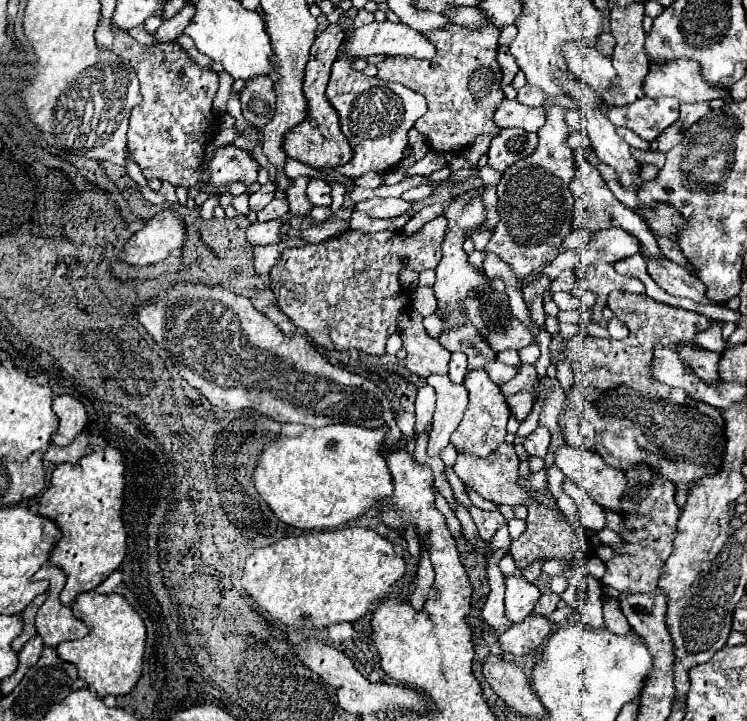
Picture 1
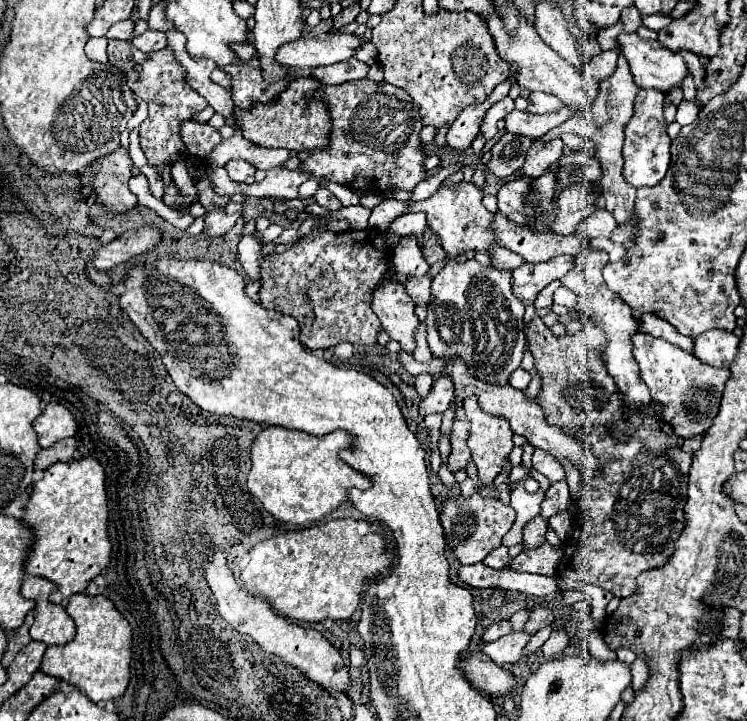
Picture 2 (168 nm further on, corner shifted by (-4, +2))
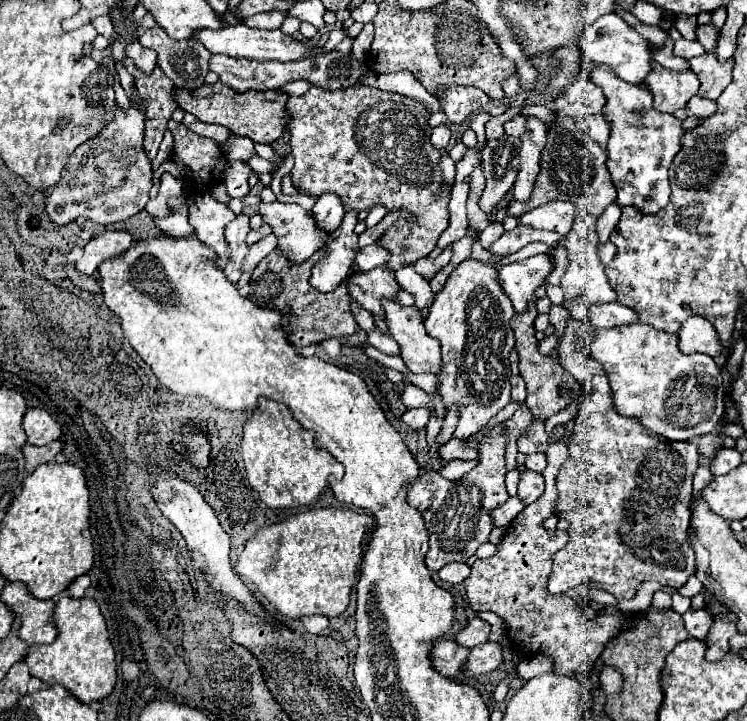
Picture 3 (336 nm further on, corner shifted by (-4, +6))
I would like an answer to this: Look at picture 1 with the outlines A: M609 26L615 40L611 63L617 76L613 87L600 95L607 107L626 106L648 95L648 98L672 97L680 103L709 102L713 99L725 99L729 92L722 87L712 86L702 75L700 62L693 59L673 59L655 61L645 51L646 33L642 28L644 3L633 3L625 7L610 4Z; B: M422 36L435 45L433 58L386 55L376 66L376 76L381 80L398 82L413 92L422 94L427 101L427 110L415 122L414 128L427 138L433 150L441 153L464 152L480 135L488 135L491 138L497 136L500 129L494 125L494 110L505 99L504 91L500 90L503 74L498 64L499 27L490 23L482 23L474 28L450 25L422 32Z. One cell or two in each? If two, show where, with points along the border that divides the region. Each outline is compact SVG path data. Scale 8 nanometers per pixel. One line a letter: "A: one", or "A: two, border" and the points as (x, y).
A: two, border (650, 59), (648, 61), (648, 69), (641, 82), (641, 88), (645, 94)
B: one

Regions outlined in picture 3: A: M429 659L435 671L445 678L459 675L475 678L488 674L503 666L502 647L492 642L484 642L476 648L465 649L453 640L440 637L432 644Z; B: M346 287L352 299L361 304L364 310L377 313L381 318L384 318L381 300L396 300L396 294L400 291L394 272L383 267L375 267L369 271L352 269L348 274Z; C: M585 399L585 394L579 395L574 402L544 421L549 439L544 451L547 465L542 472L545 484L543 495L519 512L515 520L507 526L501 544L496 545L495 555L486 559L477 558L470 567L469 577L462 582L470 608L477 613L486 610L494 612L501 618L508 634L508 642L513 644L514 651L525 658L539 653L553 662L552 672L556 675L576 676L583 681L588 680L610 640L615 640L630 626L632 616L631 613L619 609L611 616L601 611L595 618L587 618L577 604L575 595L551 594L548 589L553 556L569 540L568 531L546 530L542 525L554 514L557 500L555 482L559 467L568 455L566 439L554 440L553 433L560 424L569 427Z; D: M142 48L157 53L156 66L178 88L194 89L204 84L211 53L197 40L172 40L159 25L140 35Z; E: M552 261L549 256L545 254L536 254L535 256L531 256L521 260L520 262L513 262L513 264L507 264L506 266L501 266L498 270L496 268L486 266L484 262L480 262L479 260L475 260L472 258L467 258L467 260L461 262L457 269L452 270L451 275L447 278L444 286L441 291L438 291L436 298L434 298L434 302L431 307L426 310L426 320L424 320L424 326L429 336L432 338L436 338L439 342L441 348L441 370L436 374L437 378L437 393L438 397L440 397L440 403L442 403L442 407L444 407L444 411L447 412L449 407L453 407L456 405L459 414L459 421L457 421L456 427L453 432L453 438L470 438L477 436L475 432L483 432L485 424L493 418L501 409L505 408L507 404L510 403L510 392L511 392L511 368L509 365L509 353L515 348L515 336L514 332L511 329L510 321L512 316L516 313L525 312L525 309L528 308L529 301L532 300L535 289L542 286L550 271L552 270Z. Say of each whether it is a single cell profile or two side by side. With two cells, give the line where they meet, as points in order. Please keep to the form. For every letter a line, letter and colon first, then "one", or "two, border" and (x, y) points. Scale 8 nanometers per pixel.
A: two, border (470, 649), (465, 662), (460, 667), (460, 674)
B: one
C: one
D: one
E: two, border (498, 270), (496, 280), (516, 312)

